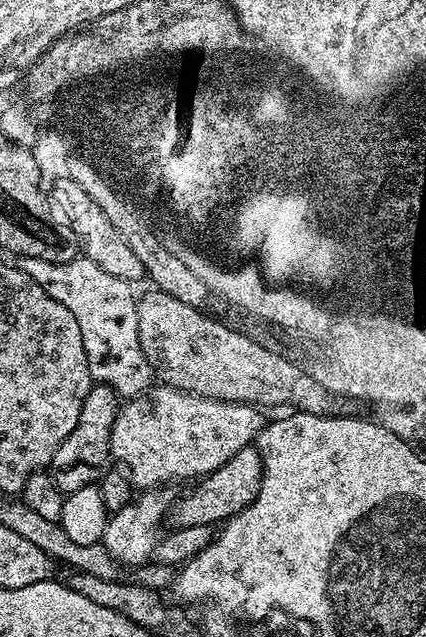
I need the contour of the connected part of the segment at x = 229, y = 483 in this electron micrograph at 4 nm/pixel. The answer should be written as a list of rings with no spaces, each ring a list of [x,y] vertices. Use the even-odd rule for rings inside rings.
[[[255,445],[245,446],[211,474],[205,475],[190,493],[171,503],[168,522],[173,529],[190,526],[214,526],[225,523],[254,502],[262,484],[262,455]]]

